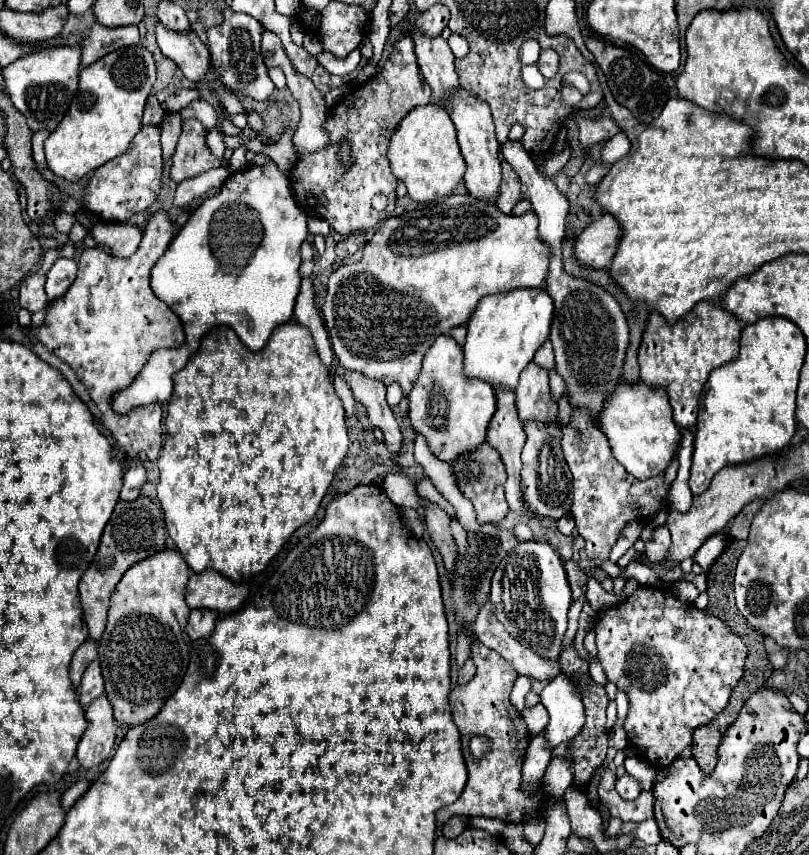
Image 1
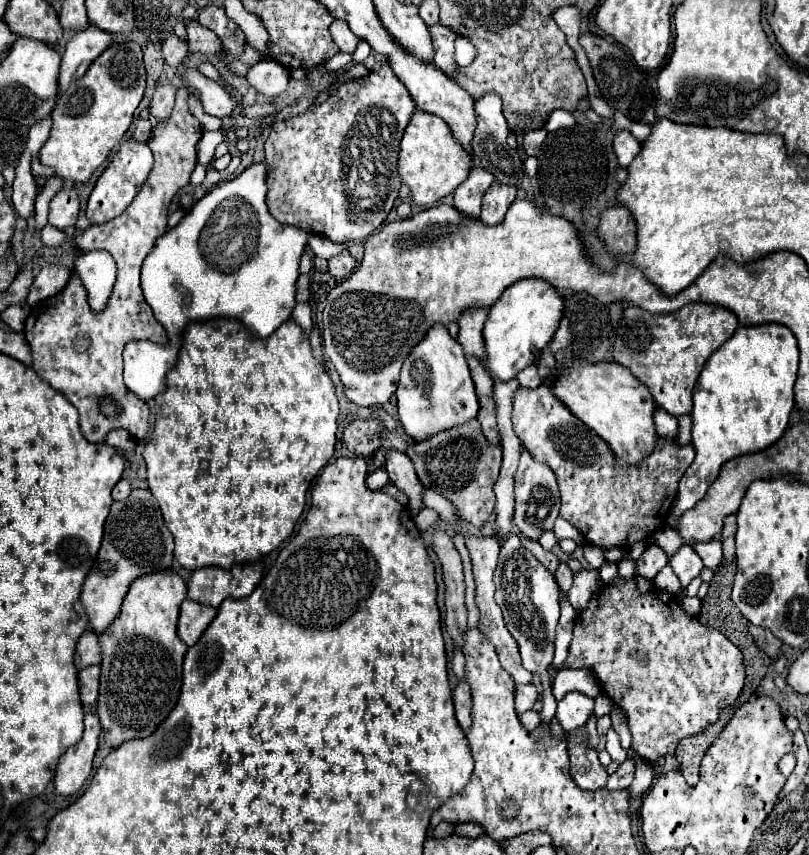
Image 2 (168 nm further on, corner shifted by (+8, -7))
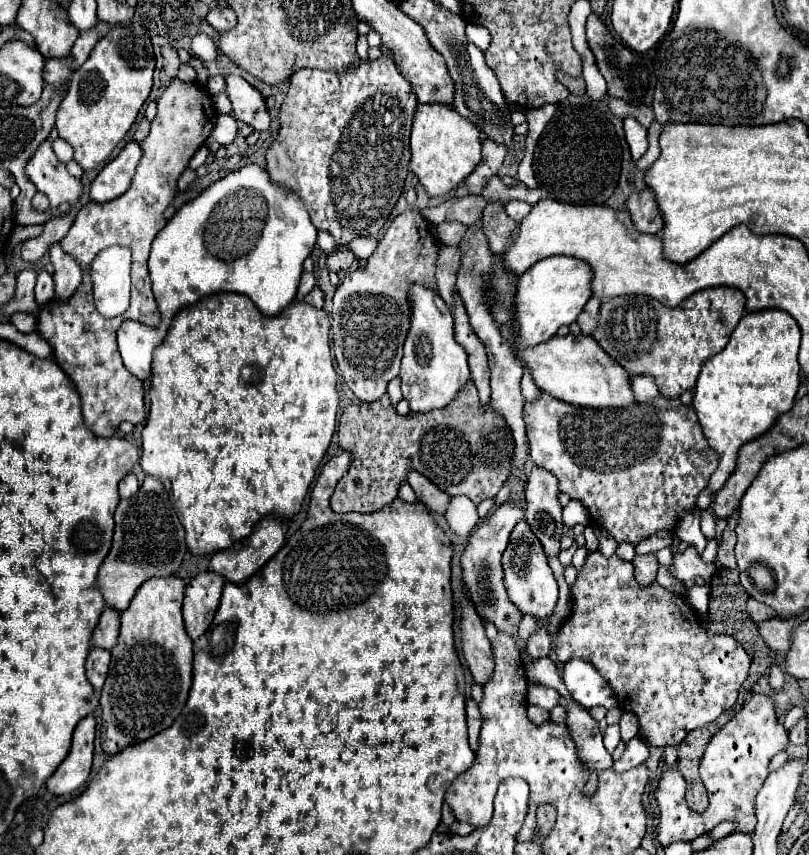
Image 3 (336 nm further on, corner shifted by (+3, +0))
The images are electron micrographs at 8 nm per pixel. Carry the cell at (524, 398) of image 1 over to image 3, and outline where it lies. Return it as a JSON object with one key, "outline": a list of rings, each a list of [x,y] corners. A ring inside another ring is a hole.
{"outline":[[[541,392],[537,400],[525,404],[523,416],[533,464],[553,472],[559,480],[559,490],[589,510],[591,526],[607,530],[617,542],[637,546],[657,530],[671,530],[677,520],[695,506],[699,492],[717,468],[717,456],[705,440],[693,406],[683,406],[681,400],[659,396],[653,404],[637,402],[627,412],[601,412],[571,406]]]}

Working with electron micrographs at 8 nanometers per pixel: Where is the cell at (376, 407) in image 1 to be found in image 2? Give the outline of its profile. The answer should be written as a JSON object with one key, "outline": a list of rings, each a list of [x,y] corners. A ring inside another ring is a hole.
{"outline":[[[390,449],[390,451],[386,451],[384,469],[390,477],[390,483],[394,483],[400,491],[404,491],[408,495],[410,515],[412,517],[418,515],[422,509],[422,501],[424,501],[424,487],[416,477],[414,463],[408,459],[406,453]]]}

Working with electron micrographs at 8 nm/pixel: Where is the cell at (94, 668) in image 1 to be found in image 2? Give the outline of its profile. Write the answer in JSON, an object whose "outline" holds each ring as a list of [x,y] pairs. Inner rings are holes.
{"outline":[[[92,665],[88,669],[82,669],[78,673],[78,681],[80,681],[80,699],[84,703],[86,709],[90,709],[96,703],[98,697],[98,679],[100,679],[100,667]]]}

